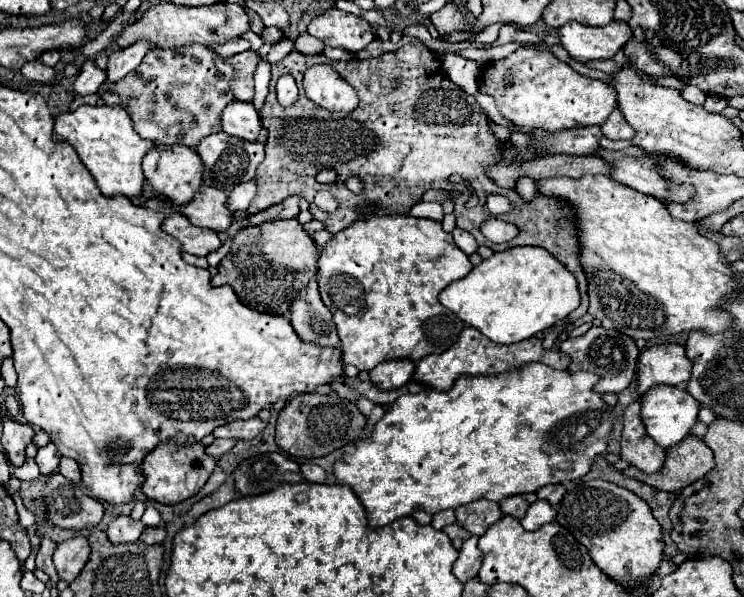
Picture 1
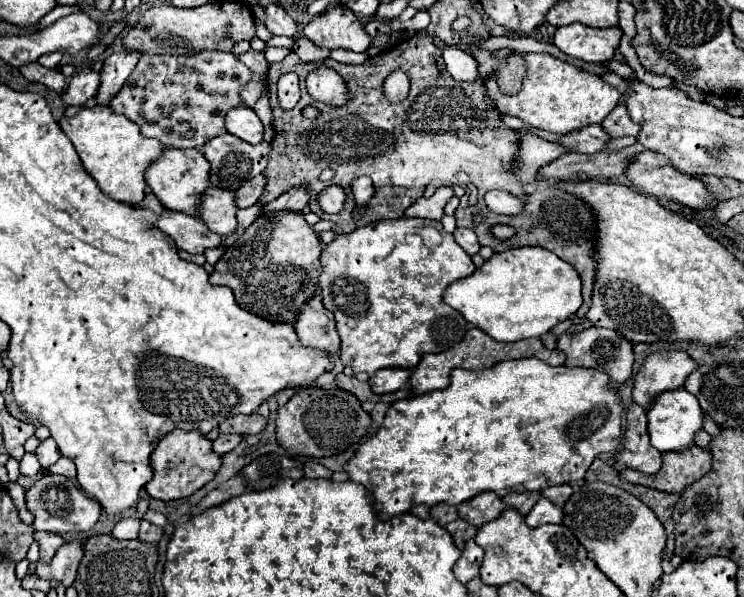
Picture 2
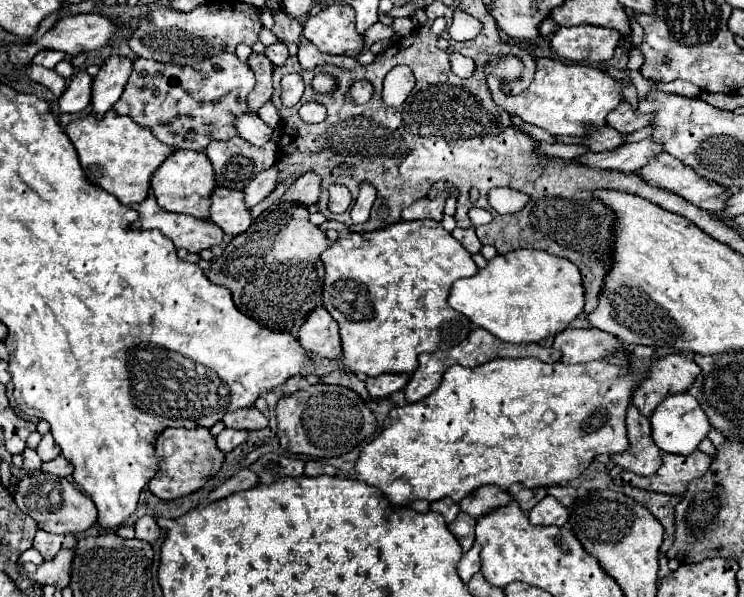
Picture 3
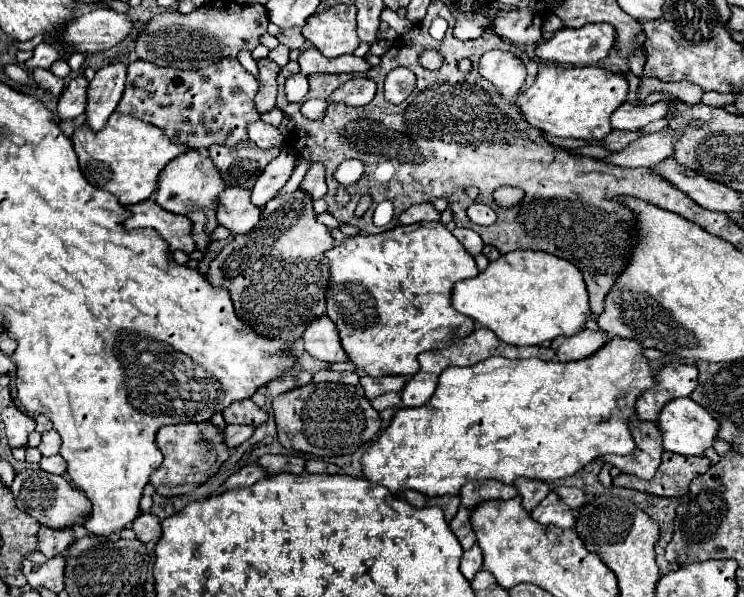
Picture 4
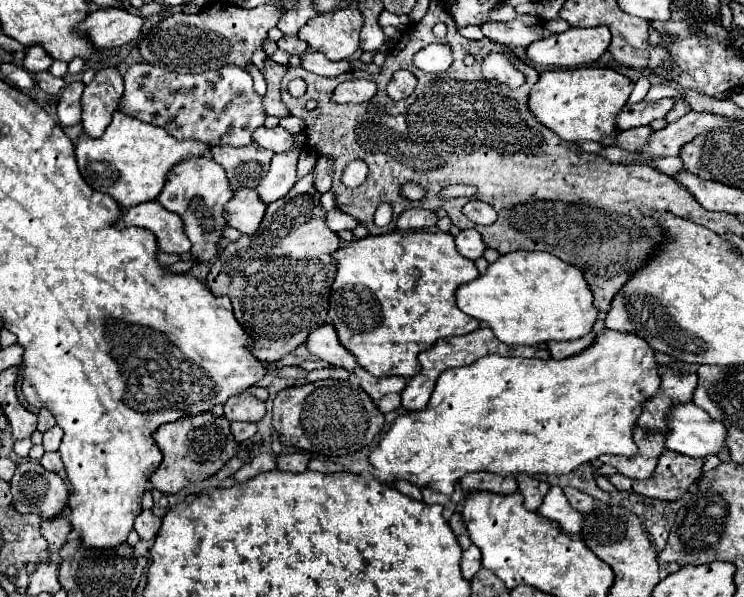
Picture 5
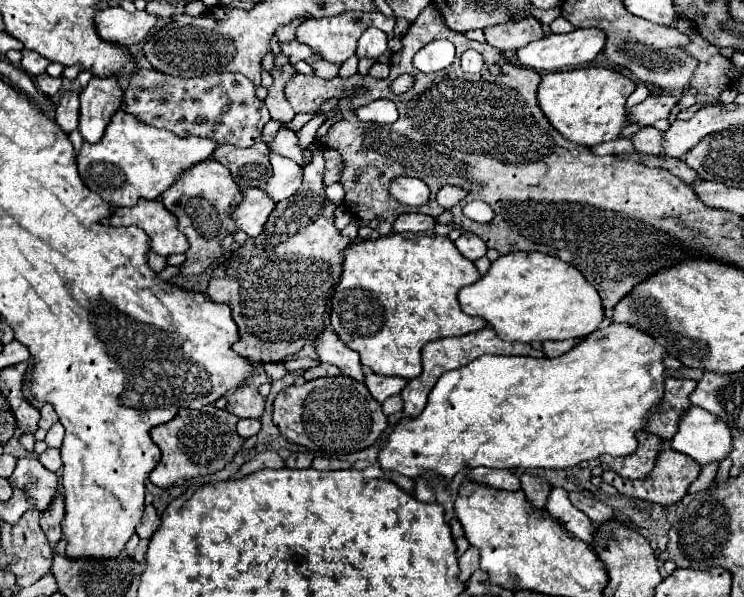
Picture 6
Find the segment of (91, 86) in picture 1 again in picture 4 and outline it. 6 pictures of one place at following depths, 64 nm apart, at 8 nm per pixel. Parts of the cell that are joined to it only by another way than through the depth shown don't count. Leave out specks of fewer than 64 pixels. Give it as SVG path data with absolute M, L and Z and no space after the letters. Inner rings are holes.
M78 74L70 80L70 84L66 86L66 90L58 100L60 118L72 120L86 110L86 90L88 90L88 80L84 78L84 74Z

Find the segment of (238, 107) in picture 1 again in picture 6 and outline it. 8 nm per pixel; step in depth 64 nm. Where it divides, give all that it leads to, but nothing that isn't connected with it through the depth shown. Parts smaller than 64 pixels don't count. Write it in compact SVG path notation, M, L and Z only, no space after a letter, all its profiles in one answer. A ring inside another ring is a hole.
M284 126L276 132L274 140L270 142L270 150L276 152L276 154L280 154L280 156L286 156L286 158L296 160L298 164L302 164L302 160L304 160L302 150L300 150L300 146L298 146L296 134L294 134L292 130L284 128Z

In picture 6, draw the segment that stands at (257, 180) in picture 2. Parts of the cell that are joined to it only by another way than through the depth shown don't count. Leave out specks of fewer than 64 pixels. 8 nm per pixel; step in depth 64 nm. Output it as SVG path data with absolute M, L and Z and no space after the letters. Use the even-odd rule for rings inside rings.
M274 152L270 154L270 164L272 164L272 176L266 182L264 192L274 202L286 200L288 196L292 196L296 192L296 188L300 188L302 168L294 160L288 160Z

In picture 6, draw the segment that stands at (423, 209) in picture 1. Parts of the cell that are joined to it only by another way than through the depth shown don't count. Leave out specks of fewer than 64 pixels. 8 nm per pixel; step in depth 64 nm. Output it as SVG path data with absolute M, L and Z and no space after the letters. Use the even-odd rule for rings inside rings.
M406 212L400 214L394 222L394 232L428 232L432 230L436 220L422 212Z

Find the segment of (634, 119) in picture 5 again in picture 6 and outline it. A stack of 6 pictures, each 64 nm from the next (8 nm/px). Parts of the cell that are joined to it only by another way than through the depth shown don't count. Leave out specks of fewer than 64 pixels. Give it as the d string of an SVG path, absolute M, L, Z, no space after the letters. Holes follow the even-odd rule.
M672 94L648 96L644 102L636 104L632 110L626 112L626 124L650 126L660 118L668 118L668 114L676 104L678 104L678 98Z

